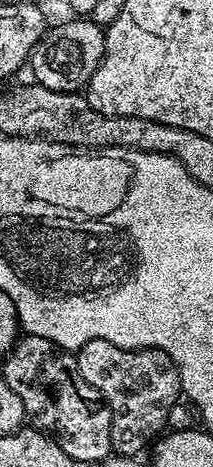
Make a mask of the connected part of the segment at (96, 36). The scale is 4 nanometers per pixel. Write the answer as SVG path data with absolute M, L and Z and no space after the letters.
M72 16L61 26L45 29L38 44L32 49L30 70L35 85L45 86L54 92L74 94L83 91L94 76L98 64L104 59L104 30L88 16Z

